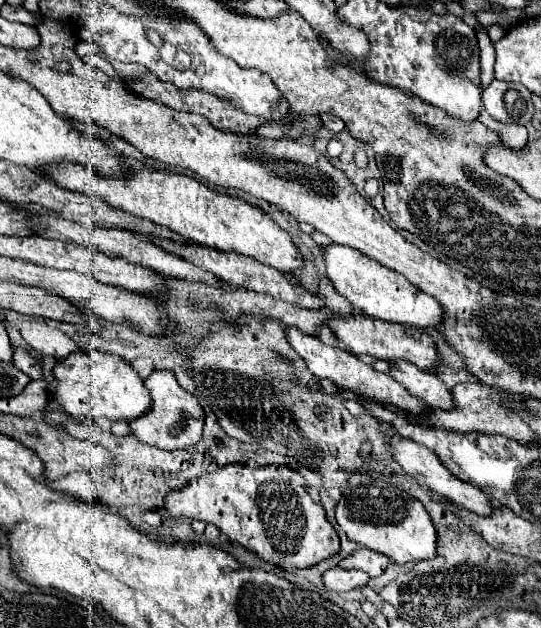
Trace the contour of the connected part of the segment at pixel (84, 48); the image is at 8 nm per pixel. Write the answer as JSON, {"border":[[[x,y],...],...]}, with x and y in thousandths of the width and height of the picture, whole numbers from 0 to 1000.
{"border":[[[146,65],[142,75],[139,75],[139,84],[146,91],[157,91],[157,88],[187,88],[183,75],[172,65]]]}

